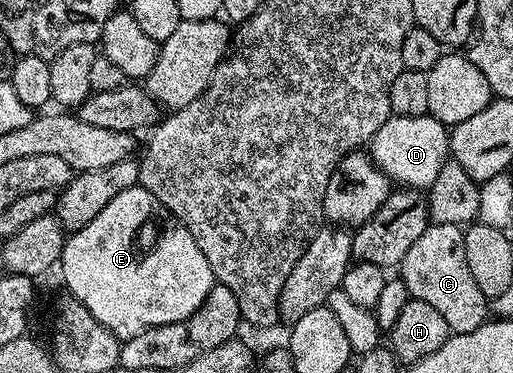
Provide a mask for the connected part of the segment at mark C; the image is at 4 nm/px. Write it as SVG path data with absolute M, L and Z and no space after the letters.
M430 223L427 231L415 239L411 251L401 260L399 276L407 287L410 298L414 301L428 303L435 307L439 315L447 322L453 333L470 333L484 325L491 313L490 298L479 291L475 278L467 267L465 254L465 234L462 226L443 223Z

